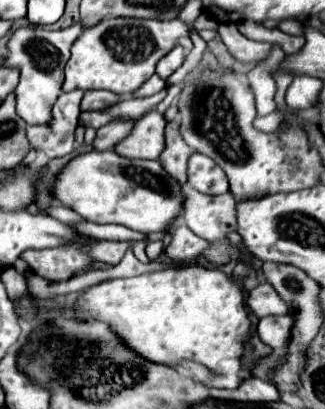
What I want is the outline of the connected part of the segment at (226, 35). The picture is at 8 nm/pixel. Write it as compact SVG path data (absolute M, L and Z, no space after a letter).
M220 23L218 27L218 35L222 37L222 41L226 43L228 51L238 59L238 61L260 61L266 59L270 53L270 43L260 43L260 41L252 41L246 39L236 23Z

